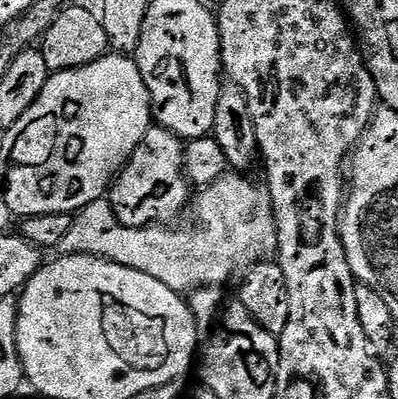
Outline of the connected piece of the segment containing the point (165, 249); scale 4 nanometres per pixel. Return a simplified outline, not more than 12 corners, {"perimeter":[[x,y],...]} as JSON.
{"perimeter":[[229,171],[196,222],[126,227],[111,200],[59,252],[105,257],[181,295],[278,249],[267,188]]}

